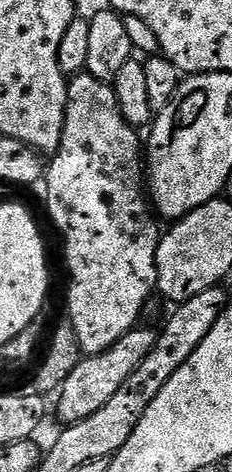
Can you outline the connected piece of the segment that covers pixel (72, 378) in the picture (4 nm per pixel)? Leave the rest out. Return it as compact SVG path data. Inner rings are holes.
M135 327L132 331L128 331L128 335L112 343L108 351L83 356L76 371L72 371L68 379L64 379L61 389L56 394L58 417L62 423L75 425L80 423L80 419L88 419L88 415L100 411L100 407L104 407L104 403L108 403L108 399L112 399L112 395L120 391L120 386L128 380L128 375L132 375L132 371L136 371L136 367L140 367L140 363L148 359L148 351L156 347L158 333L155 330L142 328Z

